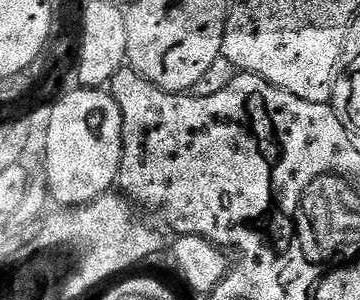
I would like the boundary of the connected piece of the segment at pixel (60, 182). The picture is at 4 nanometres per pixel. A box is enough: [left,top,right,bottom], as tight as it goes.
[44,88,122,206]

